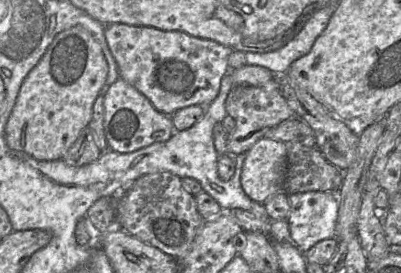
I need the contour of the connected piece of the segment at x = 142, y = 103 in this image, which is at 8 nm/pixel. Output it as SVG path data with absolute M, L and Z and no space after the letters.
M119 78L104 94L104 128L110 150L134 152L155 142L167 141L175 132L172 117L158 111L134 86Z

